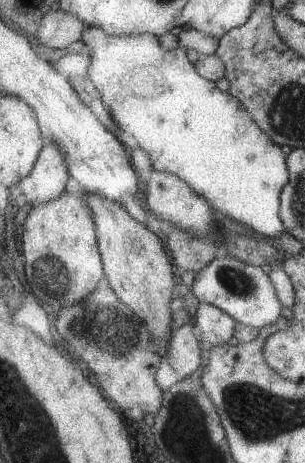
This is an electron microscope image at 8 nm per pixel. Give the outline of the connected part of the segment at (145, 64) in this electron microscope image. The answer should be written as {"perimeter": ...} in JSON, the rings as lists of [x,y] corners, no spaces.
{"perimeter":[[[90,25],[81,40],[92,49],[89,79],[110,108],[115,122],[147,152],[154,169],[182,177],[198,195],[212,203],[214,210],[264,236],[277,237],[287,232],[285,221],[280,217],[281,195],[289,181],[286,155],[282,153],[281,145],[272,141],[237,97],[229,91],[220,91],[215,81],[202,77],[197,65],[188,61],[184,48],[163,49],[154,34],[108,35],[102,27]]]}

